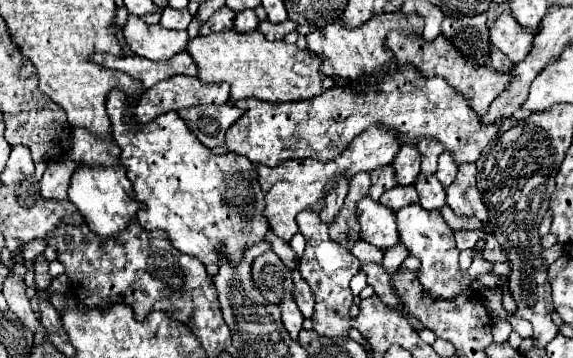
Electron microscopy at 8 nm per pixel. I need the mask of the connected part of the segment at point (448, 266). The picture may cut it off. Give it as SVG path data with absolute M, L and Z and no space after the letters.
M410 204L404 206L402 210L396 212L396 222L398 222L398 232L400 240L406 244L412 256L418 256L422 260L422 266L418 270L422 286L430 292L434 298L452 298L458 296L464 288L470 288L470 282L478 274L488 274L492 264L482 258L482 250L478 250L476 258L472 260L470 270L460 270L458 268L458 250L454 244L454 230L442 220L438 210L422 210L420 204Z

